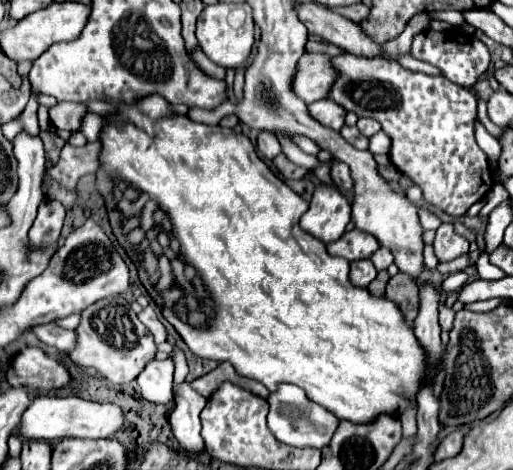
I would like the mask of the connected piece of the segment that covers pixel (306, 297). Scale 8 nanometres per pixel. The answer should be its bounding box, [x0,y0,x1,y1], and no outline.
[96,96,444,424]

